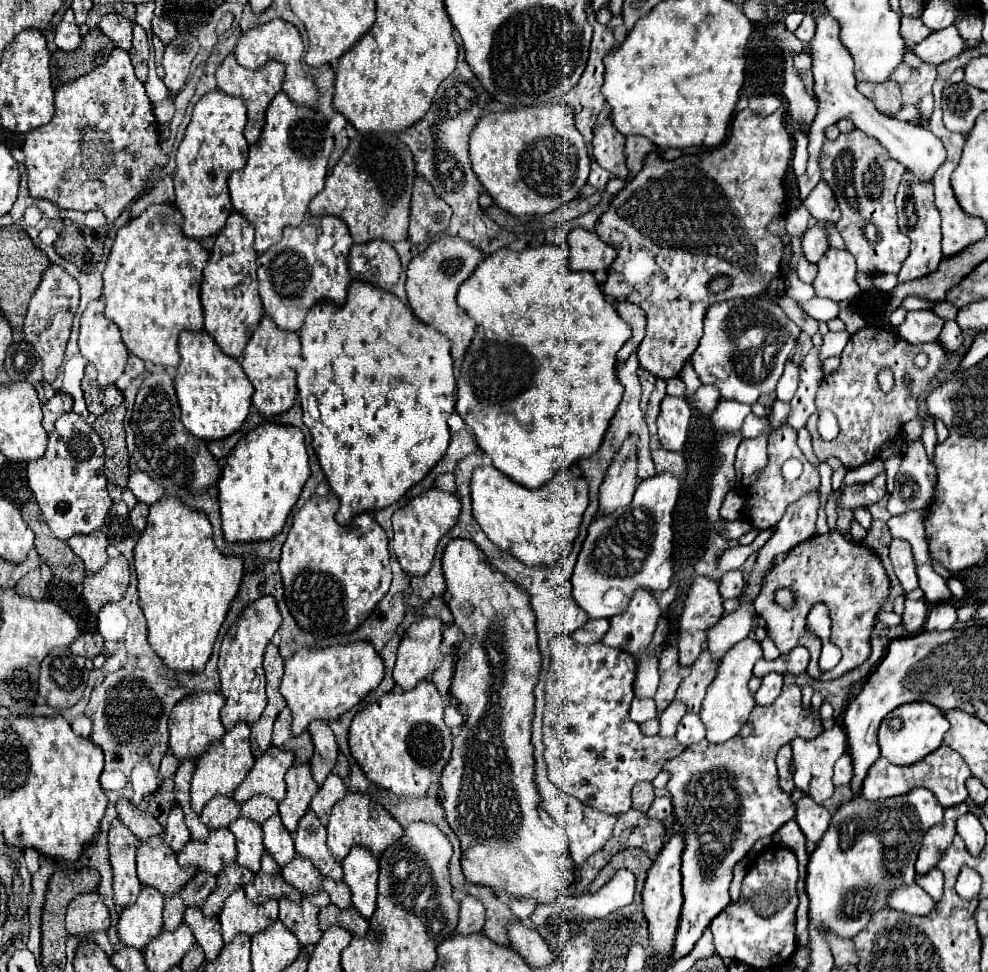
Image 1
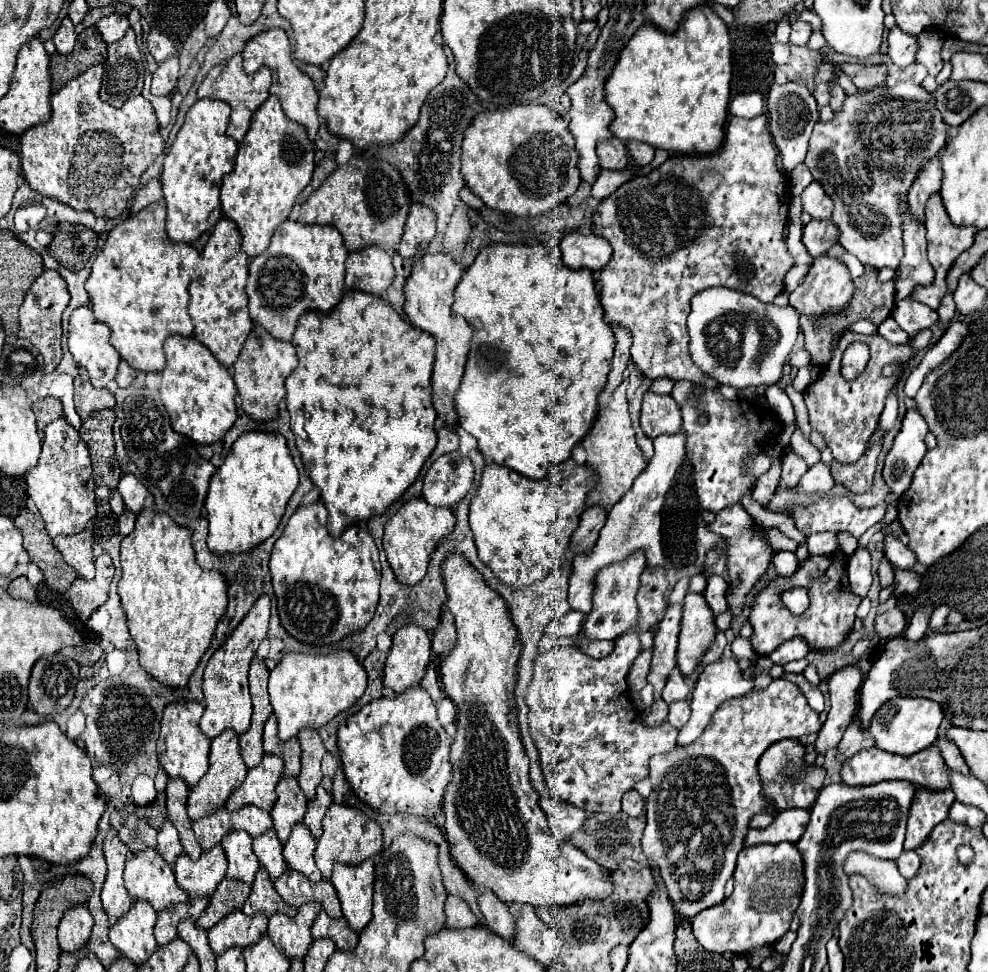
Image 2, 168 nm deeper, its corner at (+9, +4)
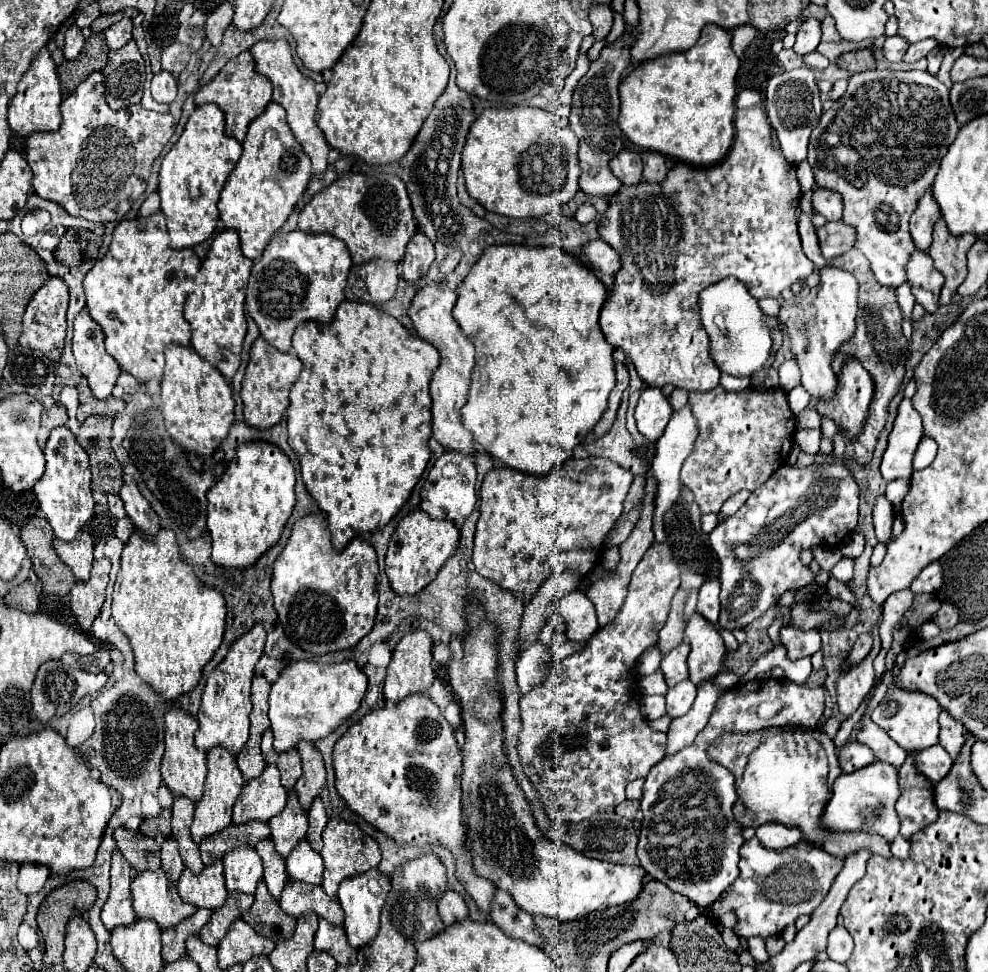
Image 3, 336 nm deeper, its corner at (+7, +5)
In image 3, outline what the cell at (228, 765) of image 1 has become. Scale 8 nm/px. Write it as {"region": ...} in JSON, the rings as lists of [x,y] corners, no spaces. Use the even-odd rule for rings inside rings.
{"region":[[[216,746],[214,750],[210,750],[208,752],[208,778],[206,778],[206,786],[204,786],[204,796],[196,804],[194,822],[190,826],[194,842],[200,844],[204,838],[208,838],[208,836],[212,836],[212,834],[216,834],[232,824],[232,806],[238,800],[242,788],[244,788],[244,778],[236,766],[236,758],[228,750],[224,750],[222,746]]]}

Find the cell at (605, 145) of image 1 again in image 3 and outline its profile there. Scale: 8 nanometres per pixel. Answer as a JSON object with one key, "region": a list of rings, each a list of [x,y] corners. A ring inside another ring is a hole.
{"region":[[[622,150],[622,154],[610,162],[610,168],[624,186],[636,186],[642,182],[642,158],[634,150]]]}

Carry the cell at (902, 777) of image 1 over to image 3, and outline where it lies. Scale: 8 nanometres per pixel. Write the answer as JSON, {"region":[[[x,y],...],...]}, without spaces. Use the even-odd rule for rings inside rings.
{"region":[[[852,740],[848,742],[846,746],[842,746],[838,750],[838,762],[840,762],[840,768],[842,772],[854,772],[854,770],[860,770],[862,766],[868,766],[870,762],[874,762],[874,754],[868,746],[860,744],[858,740]]]}

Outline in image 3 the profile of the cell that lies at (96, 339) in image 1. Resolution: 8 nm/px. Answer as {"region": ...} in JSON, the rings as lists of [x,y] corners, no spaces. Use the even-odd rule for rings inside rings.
{"region":[[[86,310],[74,318],[72,350],[76,366],[82,376],[86,376],[92,394],[98,400],[110,398],[120,374],[120,366],[114,362],[114,358],[110,358],[110,354],[106,354],[102,330]]]}

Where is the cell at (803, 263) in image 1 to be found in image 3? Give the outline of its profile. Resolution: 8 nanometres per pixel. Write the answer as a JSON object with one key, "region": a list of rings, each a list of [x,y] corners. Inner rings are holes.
{"region":[[[802,214],[800,216],[800,222],[798,222],[798,228],[800,228],[800,238],[802,238],[804,254],[814,262],[816,268],[824,268],[826,266],[826,260],[820,254],[818,236],[816,236],[816,228],[812,224],[812,216],[810,214]]]}

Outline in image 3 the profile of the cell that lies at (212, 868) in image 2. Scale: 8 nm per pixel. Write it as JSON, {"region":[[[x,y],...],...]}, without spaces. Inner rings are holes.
{"region":[[[214,862],[198,876],[190,874],[190,870],[184,870],[178,880],[178,894],[184,902],[194,904],[196,908],[218,910],[220,906],[224,906],[228,890],[222,878],[222,862]]]}

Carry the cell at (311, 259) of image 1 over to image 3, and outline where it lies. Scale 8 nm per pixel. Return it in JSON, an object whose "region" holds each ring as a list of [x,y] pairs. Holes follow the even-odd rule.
{"region":[[[300,230],[288,234],[276,234],[266,246],[262,258],[254,262],[250,282],[246,288],[246,310],[256,322],[260,336],[280,352],[292,352],[292,334],[300,322],[330,322],[336,308],[344,302],[344,288],[352,268],[352,258],[342,240],[328,234],[306,234]]]}

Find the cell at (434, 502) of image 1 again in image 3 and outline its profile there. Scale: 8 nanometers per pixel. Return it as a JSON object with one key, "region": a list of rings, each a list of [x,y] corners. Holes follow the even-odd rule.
{"region":[[[414,510],[400,520],[396,532],[390,538],[386,552],[386,576],[396,594],[414,596],[424,590],[444,566],[444,562],[456,552],[460,532],[450,520],[434,520],[422,510]]]}

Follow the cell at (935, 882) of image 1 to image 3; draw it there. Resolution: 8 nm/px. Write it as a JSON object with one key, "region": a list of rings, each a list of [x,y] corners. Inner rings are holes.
{"region":[[[900,834],[890,842],[890,852],[892,852],[896,858],[906,858],[908,850],[910,850],[910,842],[908,842],[906,838],[902,838]]]}

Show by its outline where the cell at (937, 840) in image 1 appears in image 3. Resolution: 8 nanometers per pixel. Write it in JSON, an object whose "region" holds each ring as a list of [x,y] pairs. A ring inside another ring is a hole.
{"region":[[[910,756],[898,770],[898,786],[900,798],[896,800],[894,808],[900,818],[900,834],[904,838],[910,838],[934,822],[934,818],[938,818],[938,808],[934,806],[932,798],[932,782],[918,774]]]}

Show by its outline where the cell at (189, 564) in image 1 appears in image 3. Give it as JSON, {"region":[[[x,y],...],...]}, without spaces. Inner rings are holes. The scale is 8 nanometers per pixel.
{"region":[[[162,528],[154,538],[136,530],[122,552],[112,618],[130,640],[138,676],[166,700],[176,700],[196,688],[202,668],[218,650],[224,636],[226,608],[224,598],[214,588],[202,588],[192,566],[180,558],[172,530]]]}

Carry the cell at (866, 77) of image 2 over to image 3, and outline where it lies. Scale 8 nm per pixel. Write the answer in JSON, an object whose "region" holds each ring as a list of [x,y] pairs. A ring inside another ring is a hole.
{"region":[[[860,48],[856,52],[846,52],[838,56],[838,66],[848,70],[850,74],[862,72],[862,70],[872,70],[874,68],[874,56],[870,48]]]}

